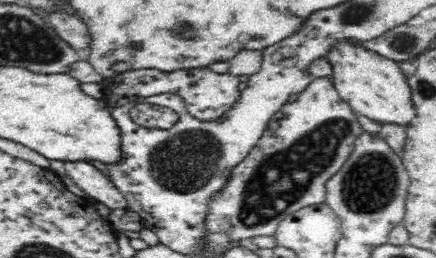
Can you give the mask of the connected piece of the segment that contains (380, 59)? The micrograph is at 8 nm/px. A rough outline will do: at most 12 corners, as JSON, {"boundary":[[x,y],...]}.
{"boundary":[[339,43],[324,57],[356,115],[404,127],[412,89],[399,62]]}

